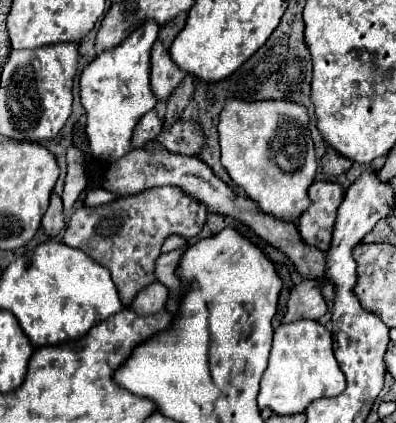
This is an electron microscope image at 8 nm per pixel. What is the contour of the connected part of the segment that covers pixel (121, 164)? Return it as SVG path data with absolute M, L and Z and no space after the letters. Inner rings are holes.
M149 141L143 147L129 151L125 157L121 157L113 165L109 165L109 169L107 169L105 177L103 177L103 187L117 193L117 195L133 195L133 193L139 193L143 189L161 187L161 185L175 185L175 187L183 189L187 195L199 199L199 203L203 203L211 213L225 215L225 217L241 221L261 241L265 241L267 245L271 245L277 251L281 251L283 255L287 255L287 259L295 265L295 269L304 278L327 279L325 277L326 252L311 249L309 245L305 245L303 239L297 233L295 223L275 219L275 217L271 219L271 215L261 211L255 201L251 201L249 197L235 195L219 177L215 177L215 173L209 169L209 165L205 165L199 157L167 153L157 141Z

